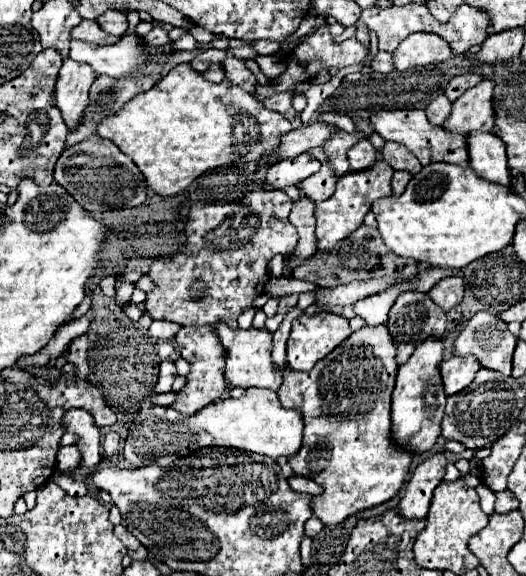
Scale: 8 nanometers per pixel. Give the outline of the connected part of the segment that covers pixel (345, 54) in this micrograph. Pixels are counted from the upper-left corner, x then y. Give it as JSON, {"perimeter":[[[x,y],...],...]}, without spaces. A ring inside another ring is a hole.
{"perimeter":[[[325,22],[325,24],[321,24],[321,26],[313,32],[313,36],[309,36],[305,42],[301,42],[301,44],[293,50],[293,54],[291,54],[289,60],[285,62],[287,68],[285,68],[283,74],[279,74],[277,78],[269,78],[271,82],[269,82],[267,86],[257,84],[255,96],[257,96],[259,100],[265,100],[265,98],[269,98],[269,96],[273,96],[273,94],[279,94],[279,92],[297,92],[297,86],[303,84],[303,82],[309,82],[311,78],[315,78],[319,70],[327,70],[327,68],[331,68],[331,66],[337,68],[337,70],[341,70],[341,68],[345,68],[345,66],[359,64],[365,56],[367,56],[367,50],[357,42],[357,38],[349,38],[349,40],[343,40],[343,42],[335,42],[333,36],[329,34],[329,24]]]}

